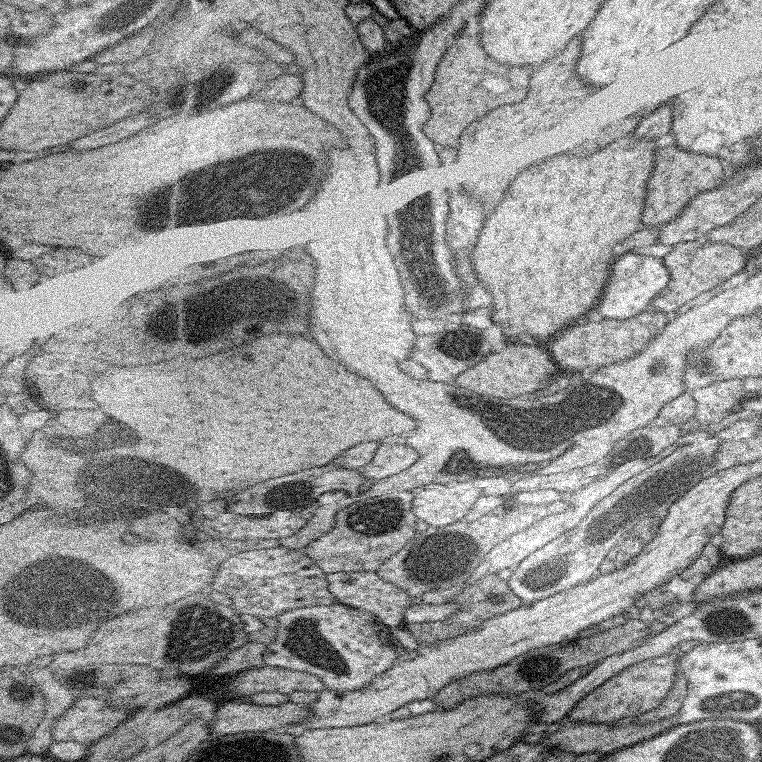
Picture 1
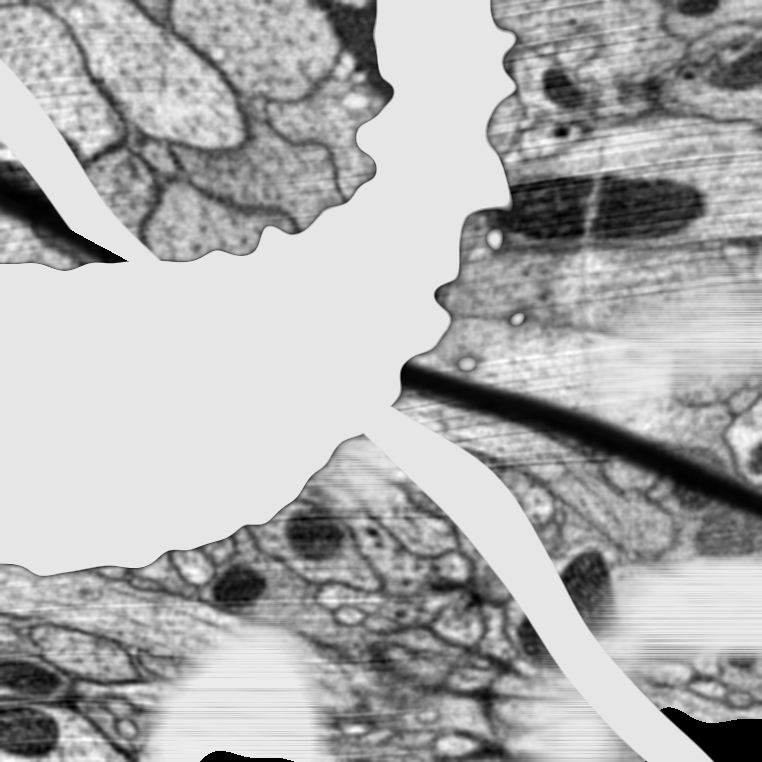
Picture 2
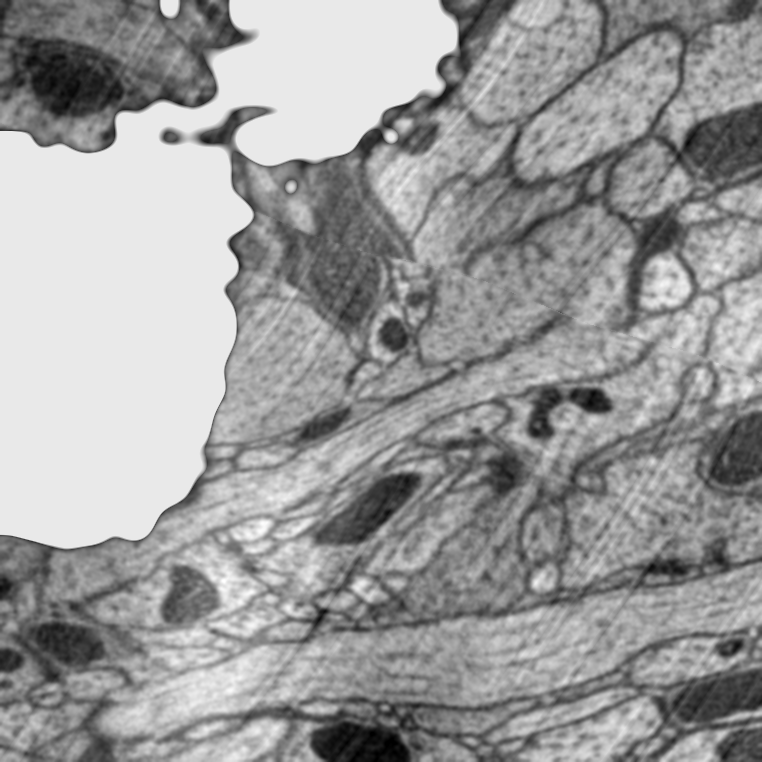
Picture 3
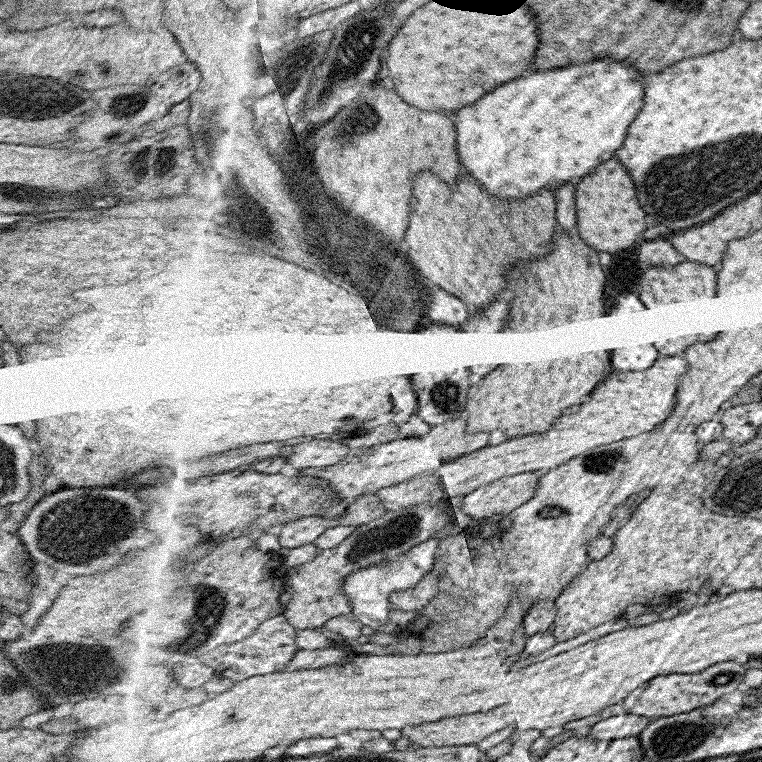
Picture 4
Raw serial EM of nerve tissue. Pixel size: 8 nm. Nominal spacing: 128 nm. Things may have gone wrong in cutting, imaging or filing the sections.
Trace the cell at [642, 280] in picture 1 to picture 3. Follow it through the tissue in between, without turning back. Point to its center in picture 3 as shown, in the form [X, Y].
[664, 284]

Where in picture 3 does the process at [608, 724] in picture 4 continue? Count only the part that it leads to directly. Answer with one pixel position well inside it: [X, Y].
[537, 721]

